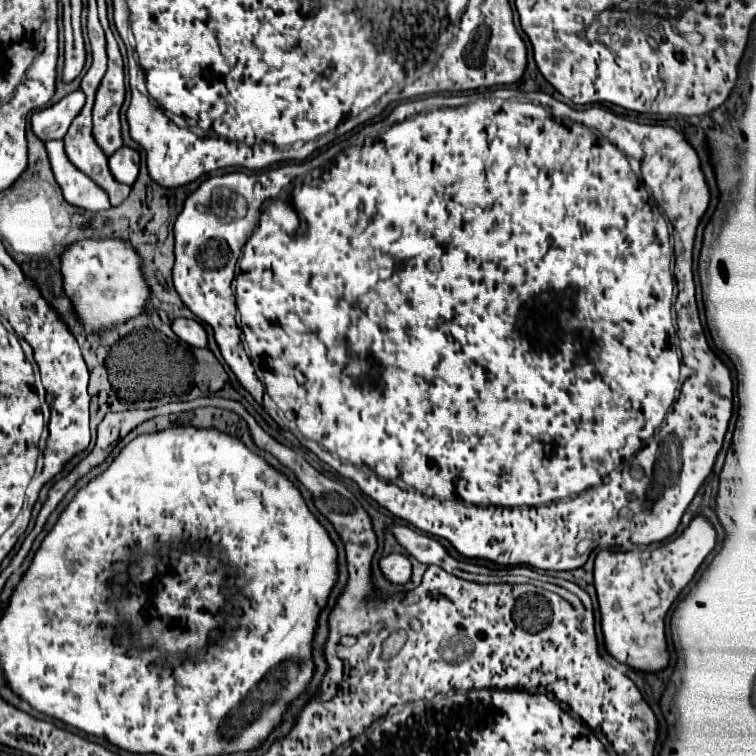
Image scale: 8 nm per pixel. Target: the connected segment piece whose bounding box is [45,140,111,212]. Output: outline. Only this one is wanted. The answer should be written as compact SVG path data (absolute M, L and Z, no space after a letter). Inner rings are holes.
M61 140L47 142L45 148L47 148L47 156L51 162L51 170L55 174L55 180L61 186L63 198L71 206L81 208L81 210L89 210L89 212L101 212L101 210L111 208L107 194L103 194L103 190L93 186L91 178L87 178L83 172L79 172L71 166L71 162L65 156Z

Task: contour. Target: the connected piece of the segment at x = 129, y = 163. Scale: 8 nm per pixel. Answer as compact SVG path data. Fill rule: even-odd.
M125 146L119 148L109 158L109 170L117 182L131 186L139 174L139 154Z

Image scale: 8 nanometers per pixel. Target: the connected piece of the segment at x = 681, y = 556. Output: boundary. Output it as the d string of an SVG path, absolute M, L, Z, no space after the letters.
M695 516L687 528L691 530L691 534L683 532L679 538L675 538L667 544L661 544L657 548L631 550L631 552L601 550L595 558L595 588L597 588L597 598L599 598L601 628L603 628L607 652L611 656L615 656L621 664L627 664L635 670L657 672L657 670L663 670L667 666L669 652L667 652L667 642L665 642L663 616L671 608L677 594L695 576L695 572L701 566L701 562L705 560L705 556L715 548L715 530L707 522L707 518Z

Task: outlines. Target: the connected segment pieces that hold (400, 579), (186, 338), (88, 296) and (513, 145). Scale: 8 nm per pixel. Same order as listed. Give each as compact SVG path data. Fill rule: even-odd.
M389 554L381 558L379 570L391 584L407 584L411 578L411 562L403 554Z
M177 318L171 322L171 330L189 346L193 348L205 348L207 346L207 334L203 326L197 320L189 318Z
M83 240L65 250L61 256L63 288L73 298L75 312L81 316L85 330L107 330L143 312L149 288L139 264L135 250L121 240Z
M499 88L499 89L496 89L496 90L495 90L495 91L493 91L493 92L492 92L492 93L490 93L490 94L491 94L491 95L492 95L492 96L490 96L490 97L491 97L491 98L479 98L479 100L475 100L475 102L471 102L471 104L465 104L465 106L459 106L459 108L437 108L437 110L431 110L431 112L417 112L417 106L415 106L415 102L407 102L407 104L399 104L399 106L395 106L395 108L393 108L393 112L391 112L391 114L389 114L389 116L387 116L387 118L385 118L385 120L381 120L381 124L371 124L371 126L367 126L367 128L363 128L363 130L361 130L361 132L357 132L357 134L353 134L353 136L351 136L351 138L347 138L347 140L343 140L343 142L339 142L339 144L335 144L335 146L331 146L331 148L329 148L329 150L325 150L325 152L321 152L321 154L319 154L319 156L315 156L315 158L311 158L311 160L307 160L307 162L297 162L297 164L287 164L287 166L281 166L281 168L275 168L275 169L270 169L270 170L268 170L268 171L264 171L264 172L262 172L262 173L256 173L256 174L254 174L254 173L251 173L251 174L249 174L249 176L247 176L247 174L246 174L246 173L245 173L245 172L231 172L231 174L225 174L225 176L221 176L221 178L209 178L209 180L205 180L205 182L203 182L203 184L201 184L201 186L199 186L199 188L197 188L197 190L195 190L195 194L191 194L191 196L189 196L189 198L187 198L187 200L185 200L185 208L183 208L183 212L181 212L181 214L179 214L179 218L177 218L177 222L175 222L175 266L173 266L173 284L175 284L175 290L177 290L177 294L179 294L179 296L181 296L181 300L183 300L183 304L185 304L185 306L187 306L187 308L191 308L191 312L193 312L193 314L197 314L197 316L199 316L199 318L201 318L201 320L205 320L205 322L207 322L207 324L209 324L209 326L211 326L211 328L213 328L213 336L215 336L215 342L217 342L217 346L219 346L219 350L221 350L221 356L223 356L223 360L225 360L225 362L227 362L227 366L229 366L229 368L231 368L231 372L233 372L233 374L235 374L235 378L237 378L237 382L239 382L239 384L241 384L241 386L243 386L243 388L245 388L245 390L247 390L247 392L249 392L249 394L251 394L251 396L253 396L253 398L255 398L255 402L261 402L261 404L265 404L265 400L267 400L267 394L269 394L269 398L271 398L271 400L273 400L273 402L275 402L275 404L277 404L277 408L279 408L279 410L283 410L283 412L289 412L289 410L291 410L291 412L293 412L293 414L295 414L295 424L297 424L297 428L299 428L299 431L295 431L295 432L293 432L293 434L294 434L294 436L295 436L295 437L296 437L296 438L298 438L298 439L299 439L299 441L300 441L300 443L301 443L301 445L302 445L302 446L303 446L303 447L304 447L304 448L306 448L306 449L308 449L308 450L310 450L310 451L311 451L311 452L313 452L313 453L314 453L314 454L317 454L317 456L319 456L319 458L321 458L321 460L323 460L323 462L325 462L325 464L329 464L329 466L331 466L331 468L335 468L335 470L337 470L337 472L339 472L339 474L341 474L341 476L345 476L345 478L351 478L351 480L353 480L353 482L357 482L357 484L359 484L359 488L361 488L361 490L363 490L363 492L365 492L365 494L367 494L367 496L371 496L371 498L373 498L373 500L375 500L375 502L379 502L379 506L383 506L383 508L387 508L387 510L389 510L389 512L391 512L391 514L395 514L395 516L399 516L399 518L403 518L403 520L405 520L405 522L409 522L409 524L413 524L413 526L415 526L415 528L419 528L419 530L421 530L421 532L427 532L427 534L433 534L433 536L437 536L437 538L445 538L445 540L447 540L447 542L451 542L451 546L453 546L453 548L455 548L455 550L457 550L457 552L459 552L459 554L461 554L461 556L465 556L465 558L471 558L471 560L489 560L489 562L495 562L495 564L501 564L501 566L519 566L519 564L527 564L527 566L533 566L533 568L539 568L539 570L575 570L575 568L581 568L581 566L583 566L583 564L585 564L585 562L587 562L587 556L579 556L579 554L577 554L577 544L579 544L579 542L583 542L583 540L589 540L589 542L593 542L593 544L595 544L595 546L599 546L599 542L601 542L601 538L605 538L605 540L607 540L607 542L611 542L611 544L613 544L613 546L623 546L623 544L627 544L627 542L631 542L631 544L635 544L635 546L649 546L649 544L655 544L655 542L661 542L661 540L665 540L665 538L669 538L669 536L673 536L673 534L675 534L675 530L677 530L677 526L679 526L679 522L681 522L681 516L683 516L683 512L685 512L685 508L687 508L687 506L689 506L689 502L691 502L691 500L693 500L693 496L695 496L695 492L697 492L697 490L699 490L699 486L701 486L701 484L703 484L703 482L705 482L705 478L707 478L707 476L709 476L709 472L711 472L711 468L713 468L713 464L715 464L715 458L717 458L717 452L719 452L719 450L721 450L721 444L723 444L723 436L725 436L725 432L727 432L727 426L729 426L729 420L731 420L731 410L733 410L733 404L731 404L731 400L733 400L733 382L731 382L731 374L729 374L729 368L727 368L727 366L725 366L725 364L723 364L723 362L721 362L721 360L719 360L719 358L717 358L717 356L715 356L715 354L713 354L713 350L711 350L711 348L709 348L709 344L707 344L707 340L705 340L705 334L703 334L703 328L701 328L701 320L699 320L699 312L697 312L697 304L695 304L695 282L693 282L693 270L691 270L691 250L693 250L693 240L695 240L695 230L697 230L697 226L699 226L699 220L701 220L701 216L703 216L703 214L705 214L705 210L707 210L707 206L709 206L709 188L707 188L707 184L705 184L705 178L703 178L703 172L701 172L701 166L699 166L699 158L697 158L697 154L695 154L695 150L693 150L693 148L691 148L691 144L689 144L689 142L687 142L687 140L685 140L685 138L683 138L683 134L679 134L679 132L675 132L675 130L673 130L673 128L671 128L671 127L668 127L668 126L658 126L658 125L649 125L649 124L641 124L641 123L639 123L639 122L636 122L636 121L634 121L634 120L629 120L629 118L628 118L628 117L627 117L627 116L623 116L623 115L617 115L617 114L615 114L615 113L613 113L613 112L612 112L612 111L611 111L611 110L609 110L609 109L608 109L608 108L606 108L606 110L605 110L605 107L604 107L604 106L601 106L601 105L598 105L598 106L593 106L593 107L591 107L591 108L587 108L587 109L586 109L586 110L578 110L578 109L574 109L574 108L572 108L572 107L570 107L570 106L568 106L568 105L567 105L567 104L565 104L565 103L563 103L563 102L559 102L559 101L558 101L558 100L555 100L555 99L554 99L554 98L553 98L553 97L552 97L552 96L550 96L550 95L548 95L548 94L547 94L547 93L545 93L545 92L542 92L542 91L536 91L536 92L534 92L534 94L535 94L535 95L534 95L534 96L535 96L535 97L534 97L534 96L533 96L533 97L532 97L532 95L531 95L531 94L523 94L523 93L521 93L521 92L519 92L519 91L517 91L517 90L514 90L514 89L511 89L511 88ZM628 158L633 158L633 159L635 159L635 160L639 160L639 164L641 164L641 172L643 172L643 180L645 180L645 184L647 184L647 186L649 186L649 188L651 188L651 190L653 190L653 194L655 194L655 200L657 200L657 202L659 202L659 206L657 206L657 202L655 202L655 200L653 200L653 198L650 198L650 197L649 197L649 195L647 195L647 192L645 192L645 188L646 188L646 190L647 190L647 191L649 191L649 190L650 190L650 189L649 189L649 188L648 188L648 187L647 187L647 186L645 186L645 185L644 185L644 182L643 182L643 181L642 181L642 179L641 179L641 175L640 175L640 176L637 176L637 174L635 174L635 172L633 172L633 170L631 170L631 166L629 166L629 162L627 162L627 160L628 160ZM217 188L227 188L227 190L231 190L231 192L235 192L235 194L241 194L241 196L243 196L243 198L245 198L245 200L247 200L247 216L241 216L241 218L235 218L235 220L231 220L231 222L229 222L229 218L225 218L225 216L221 216L221 214L217 214L217 206L215 206L215 200L213 200L213 190L217 190ZM249 240L255 240L255 250L253 250L253 252L255 252L255 262L249 262L249 264L247 264L247 260L245 260L245 270L243 270L243 280L239 280L239 314L241 314L241 328L239 328L239 324L237 324L237 320L236 320L236 319L235 319L235 316L237 316L237 306L236 306L236 302L235 302L235 295L234 295L234 292L233 292L233 290L231 290L231 282L233 282L233 274L235 274L235 266L237 266L237 260L239 260L239 256L241 256L241 250L243 250L243 246L247 246L247 242L249 242ZM197 260L203 260L203 264L201 264L201 266L199 266L199 270L201 270L201 272L199 272L199 276L195 276L195 262L197 262ZM674 269L675 269L675 280L677 280L677 300L675 300L675 280L674 280L674 284L673 284L673 276L674 276L674 274L671 274L671 270L672 270L672 273L674 273ZM241 330L243 330L243 334L245 334L245 340L247 340L247 344L249 344L249 352L251 352L251 354L249 354L249 356L251 356L251 358L255 358L255 360L257 360L257 362L259 362L259 368L261 368L261 374L263 374L263 382L265 382L265 388L263 388L263 382L261 382L261 380L259 380L259 378L257 378L257 374L255 374L255 368L253 368L253 364L251 364L251 360L249 360L249 356L247 356L247 354L245 354L245 350L243 350L243 344L241 344ZM633 466L639 466L639 468L641 468L641 470L643 470L643 472L645 472L645 476L643 476L643 478L641 478L641 480L637 480L637 478L633 478L633 476L631 476L631 468L633 468Z

